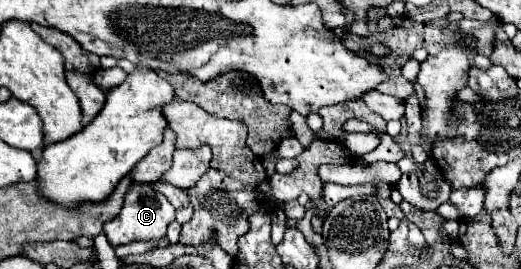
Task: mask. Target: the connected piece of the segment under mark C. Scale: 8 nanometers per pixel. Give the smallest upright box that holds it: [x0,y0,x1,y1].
[103,184,175,246]

